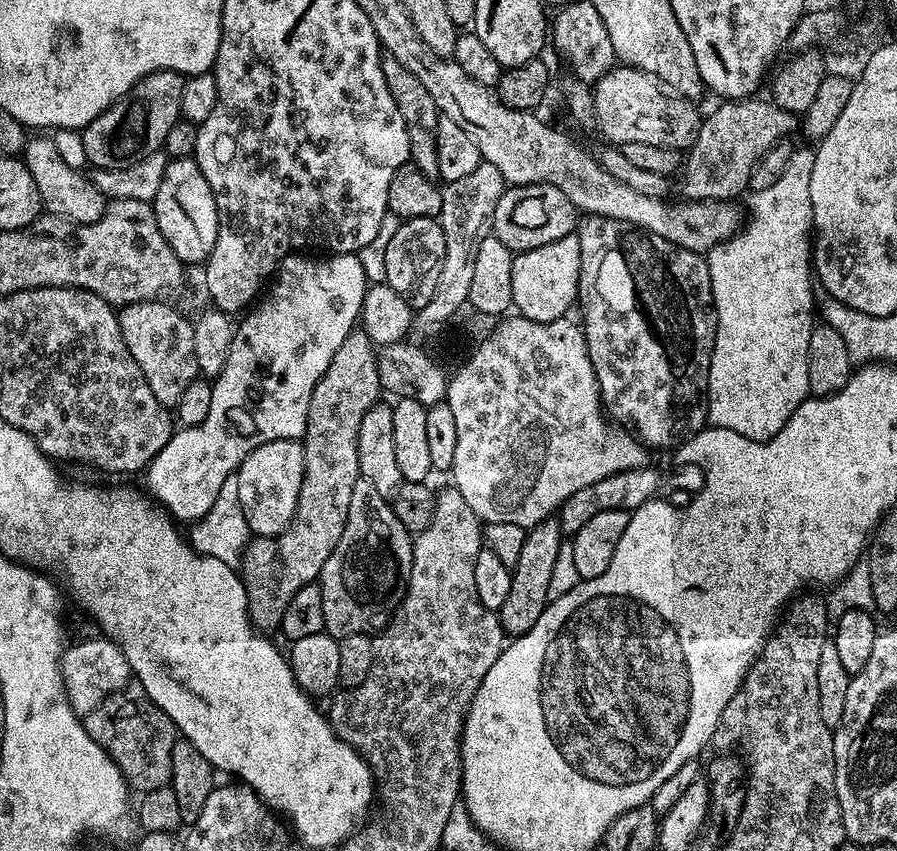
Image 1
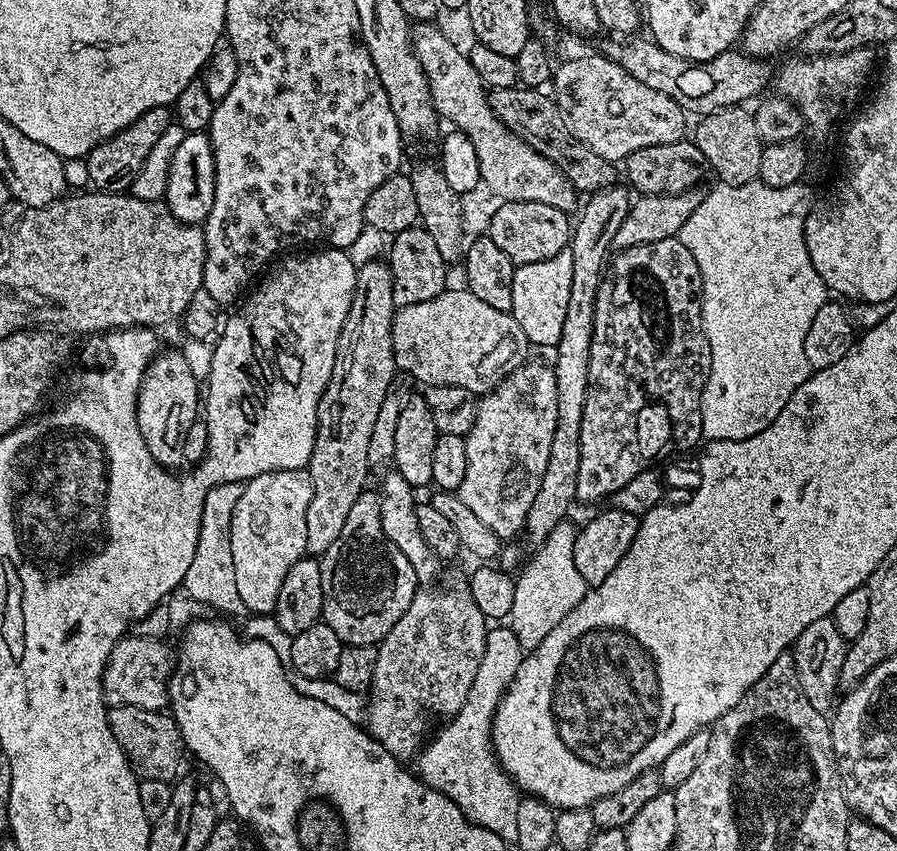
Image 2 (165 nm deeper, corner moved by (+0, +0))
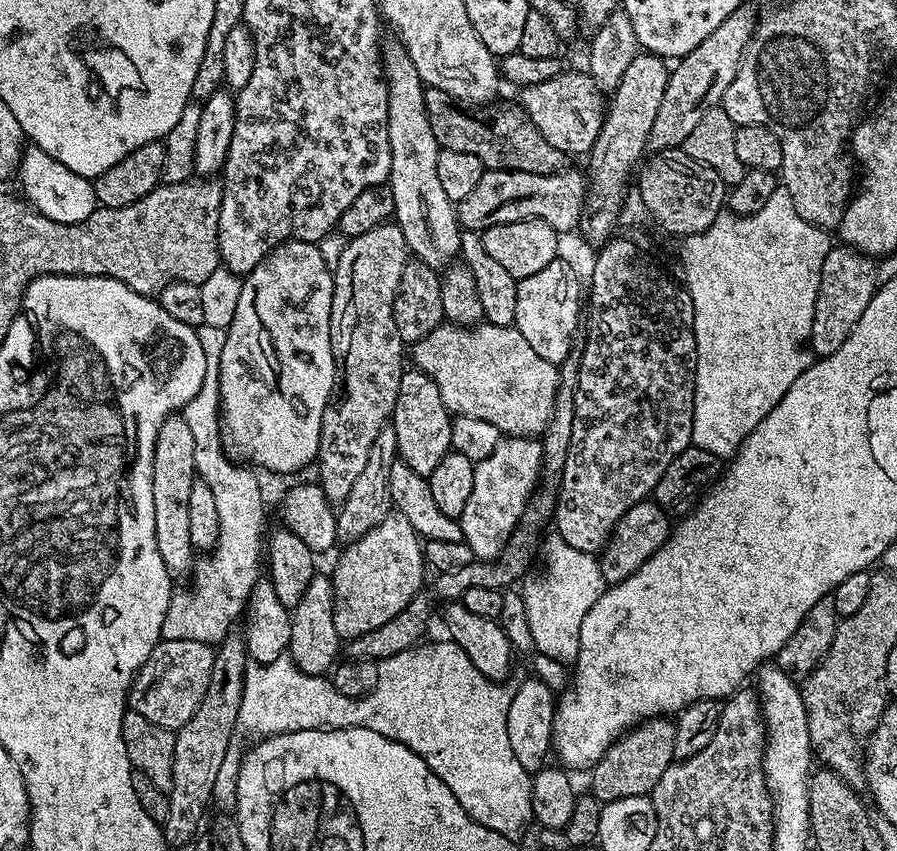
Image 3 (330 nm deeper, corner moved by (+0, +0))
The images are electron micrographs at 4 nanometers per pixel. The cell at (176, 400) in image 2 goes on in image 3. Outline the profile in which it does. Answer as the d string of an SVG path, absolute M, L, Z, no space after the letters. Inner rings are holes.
M173 414L161 422L154 446L154 538L158 542L162 562L173 578L187 577L194 568L194 549L189 531L189 497L196 479L194 437L183 415Z

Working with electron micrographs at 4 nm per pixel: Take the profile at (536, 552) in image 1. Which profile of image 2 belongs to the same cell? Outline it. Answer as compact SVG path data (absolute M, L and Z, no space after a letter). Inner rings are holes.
M613 186L602 188L598 192L591 193L588 200L579 209L580 217L575 217L570 241L570 251L574 258L574 275L570 285L570 303L566 306L566 322L562 326L562 338L554 346L556 360L552 364L554 378L558 386L558 422L554 426L554 442L550 442L550 459L546 462L546 474L542 474L542 486L538 486L538 494L534 497L534 503L530 506L530 514L526 514L526 522L522 529L523 535L528 535L532 546L539 546L550 538L550 530L558 526L560 520L569 515L572 504L576 500L576 487L578 486L578 460L582 454L582 412L588 401L588 375L590 374L590 346L592 335L596 332L598 317L596 317L596 299L600 296L600 287L606 284L606 269L610 264L610 253L614 242L614 233L628 213L630 203L629 189L627 187Z

